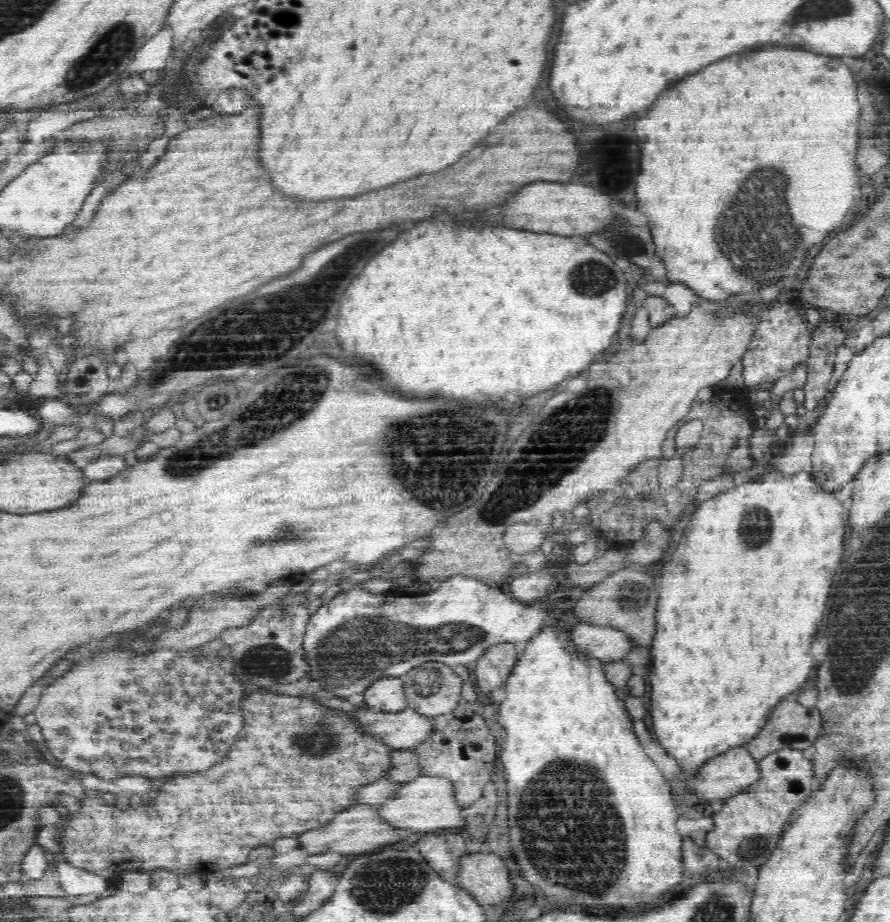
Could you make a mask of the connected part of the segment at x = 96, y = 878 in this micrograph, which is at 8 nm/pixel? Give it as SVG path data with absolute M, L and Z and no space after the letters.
M68 858L64 864L60 864L59 876L60 882L58 884L66 886L66 890L60 888L60 891L65 894L70 892L66 895L71 897L82 897L90 892L101 894L107 892L114 884L112 878L92 872L92 870L84 870L84 868L72 864Z

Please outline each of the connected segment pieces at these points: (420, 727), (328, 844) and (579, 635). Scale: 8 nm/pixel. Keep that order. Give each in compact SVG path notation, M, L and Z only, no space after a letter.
M408 706L400 710L386 710L363 707L357 712L349 712L370 731L383 737L395 750L412 749L428 740L436 730L435 716L423 715Z
M360 803L355 804L348 810L342 810L336 814L336 818L331 820L324 828L304 832L299 837L302 848L312 851L312 854L321 850L331 850L340 854L363 854L370 853L380 846L398 847L404 838L412 836L415 830L411 828L398 828L390 824L381 814L379 805Z
M579 622L572 636L582 651L607 662L625 659L637 645L630 633L612 625Z

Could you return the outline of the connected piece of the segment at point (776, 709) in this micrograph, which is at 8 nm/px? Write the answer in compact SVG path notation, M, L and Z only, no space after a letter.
M791 698L780 699L768 713L764 726L756 736L745 742L744 748L748 750L754 761L762 760L768 753L778 748L798 748L805 750L820 738L823 731L823 720L820 711L815 705L804 706Z

